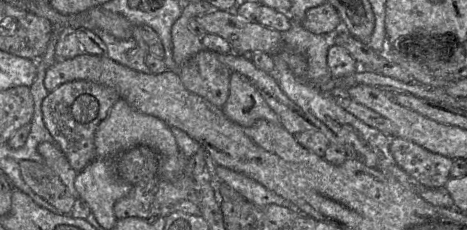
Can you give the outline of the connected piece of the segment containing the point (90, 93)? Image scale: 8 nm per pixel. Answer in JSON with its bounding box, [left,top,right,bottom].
[41,80,120,172]

